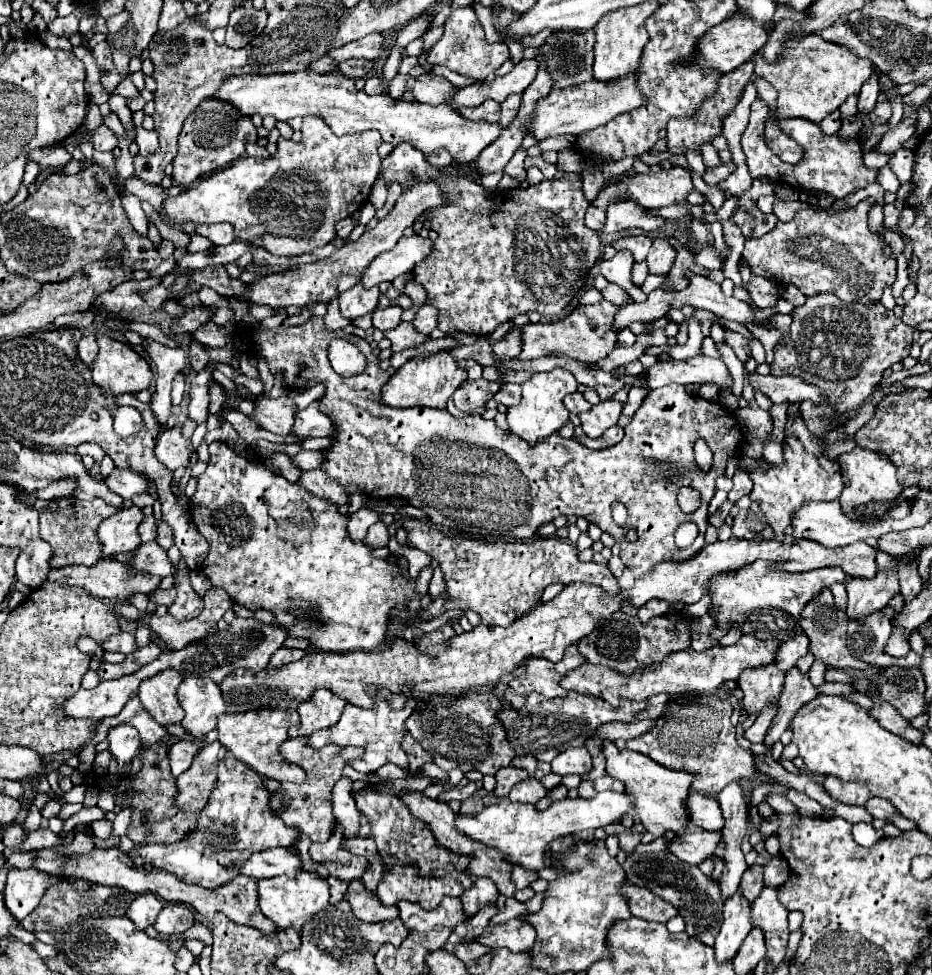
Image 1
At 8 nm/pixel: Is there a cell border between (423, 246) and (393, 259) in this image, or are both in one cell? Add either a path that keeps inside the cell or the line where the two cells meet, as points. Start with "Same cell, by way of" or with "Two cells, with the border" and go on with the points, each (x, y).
Same cell, by way of (408, 254)

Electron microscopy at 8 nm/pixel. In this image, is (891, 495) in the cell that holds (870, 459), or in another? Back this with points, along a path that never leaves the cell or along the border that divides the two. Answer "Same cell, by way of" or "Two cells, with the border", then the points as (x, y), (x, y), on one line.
Same cell, by way of (878, 478)

